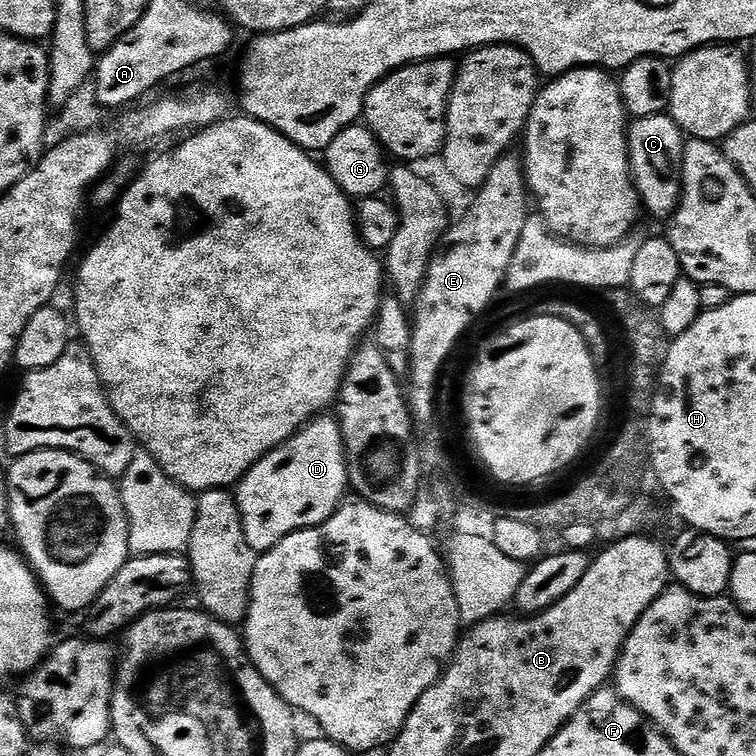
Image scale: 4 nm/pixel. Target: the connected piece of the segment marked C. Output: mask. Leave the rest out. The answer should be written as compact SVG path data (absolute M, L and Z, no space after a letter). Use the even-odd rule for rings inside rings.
M671 115L637 116L628 126L628 161L632 171L632 183L640 195L645 213L656 220L671 220L680 204L684 189L684 145L686 137Z

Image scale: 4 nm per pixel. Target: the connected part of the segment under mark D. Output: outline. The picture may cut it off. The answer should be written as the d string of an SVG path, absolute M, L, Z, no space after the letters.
M321 414L314 420L309 420L299 432L288 439L273 452L268 452L256 463L248 473L240 479L234 495L240 507L242 526L246 530L246 542L257 554L269 552L282 538L303 528L316 528L322 522L332 517L336 509L345 499L344 491L349 491L348 463L344 453L344 439L340 429L339 419L331 415Z

